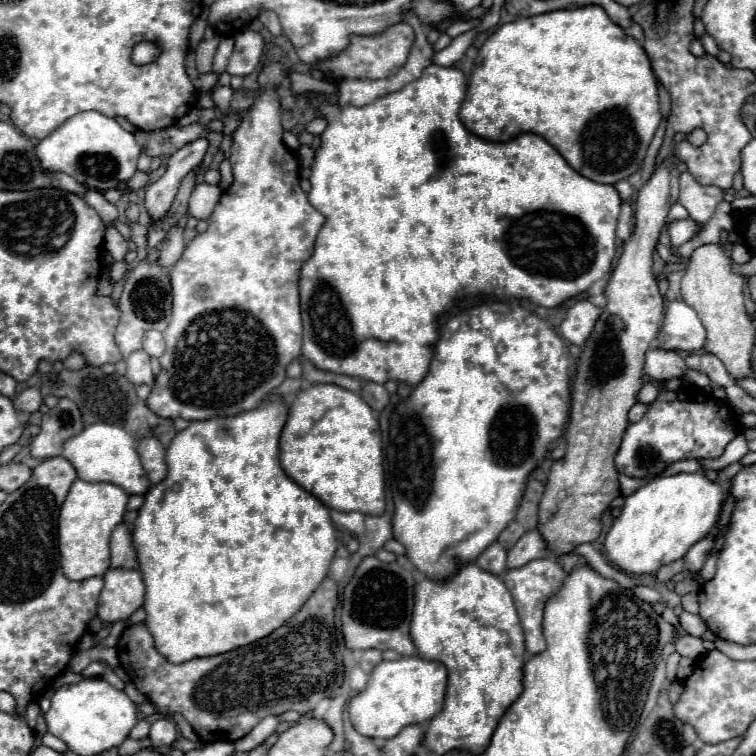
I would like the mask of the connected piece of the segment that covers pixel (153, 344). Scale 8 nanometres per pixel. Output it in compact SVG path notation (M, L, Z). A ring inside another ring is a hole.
M149 330L143 338L143 350L153 356L153 358L159 358L163 352L165 352L165 340L163 340L163 334L157 332L157 330Z

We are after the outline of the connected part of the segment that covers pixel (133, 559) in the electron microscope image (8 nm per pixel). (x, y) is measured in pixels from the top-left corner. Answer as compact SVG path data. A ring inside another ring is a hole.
M119 524L111 534L111 568L137 568L137 552L125 524Z

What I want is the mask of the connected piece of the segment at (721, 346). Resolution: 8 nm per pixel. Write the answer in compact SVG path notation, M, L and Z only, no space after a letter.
M703 244L693 250L681 280L683 302L699 314L707 330L703 350L717 356L737 380L751 376L751 350L755 346L755 326L743 306L743 288L745 278L731 270L731 258L725 254L723 244Z

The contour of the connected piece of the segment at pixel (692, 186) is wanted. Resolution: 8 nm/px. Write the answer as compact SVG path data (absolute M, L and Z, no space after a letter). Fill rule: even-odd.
M689 172L679 178L679 204L689 212L689 218L699 226L705 226L713 216L717 204L723 200L723 190L715 186L699 184Z

